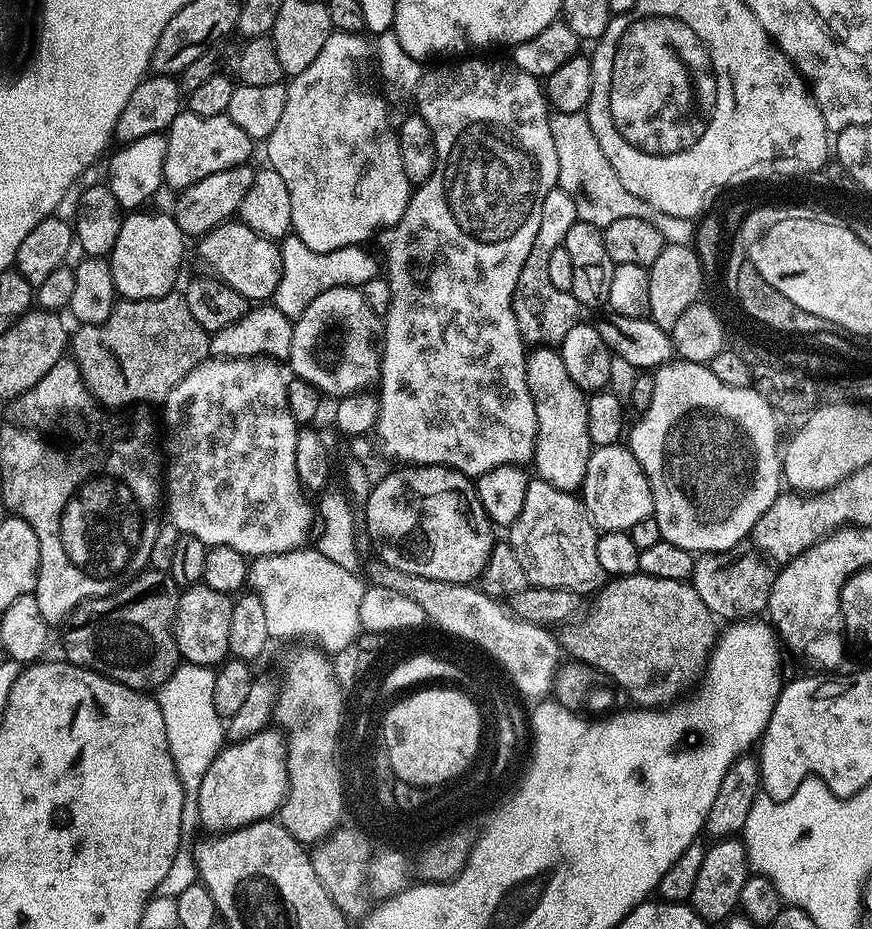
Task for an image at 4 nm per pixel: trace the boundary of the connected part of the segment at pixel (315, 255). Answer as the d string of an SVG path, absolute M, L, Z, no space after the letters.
M295 234L283 237L280 244L282 278L272 295L271 303L294 322L306 310L306 306L310 306L310 302L318 298L318 294L326 294L326 290L331 288L359 288L360 285L370 282L370 278L378 274L378 268L375 258L367 252L368 250L367 247L357 246L329 252L315 252Z

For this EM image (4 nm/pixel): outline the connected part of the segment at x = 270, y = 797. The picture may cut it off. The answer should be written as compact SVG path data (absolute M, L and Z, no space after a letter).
M265 730L245 740L229 743L221 748L214 762L210 762L210 770L200 783L200 789L194 793L196 812L200 815L200 824L208 834L223 834L245 828L248 824L256 824L259 820L275 817L280 805L284 802L287 791L286 746L279 731Z

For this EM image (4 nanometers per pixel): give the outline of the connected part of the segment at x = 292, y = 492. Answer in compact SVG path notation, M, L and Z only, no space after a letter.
M209 358L203 360L174 390L170 390L167 400L163 401L164 428L162 424L162 452L166 457L166 508L167 519L181 534L198 538L206 546L234 546L244 556L273 556L283 552L293 552L296 548L303 548L309 543L308 535L312 532L312 516L314 520L314 504L304 495L306 489L300 483L298 470L294 466L294 446L298 425L290 414L290 406L286 398L289 377L284 376L285 369L271 358L249 358L246 360L225 360L223 358Z

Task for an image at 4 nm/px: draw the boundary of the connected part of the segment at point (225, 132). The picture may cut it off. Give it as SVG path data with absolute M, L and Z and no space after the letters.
M181 111L166 131L166 159L163 163L164 184L181 192L194 182L218 173L219 170L236 168L247 163L254 140L226 114L210 117Z

